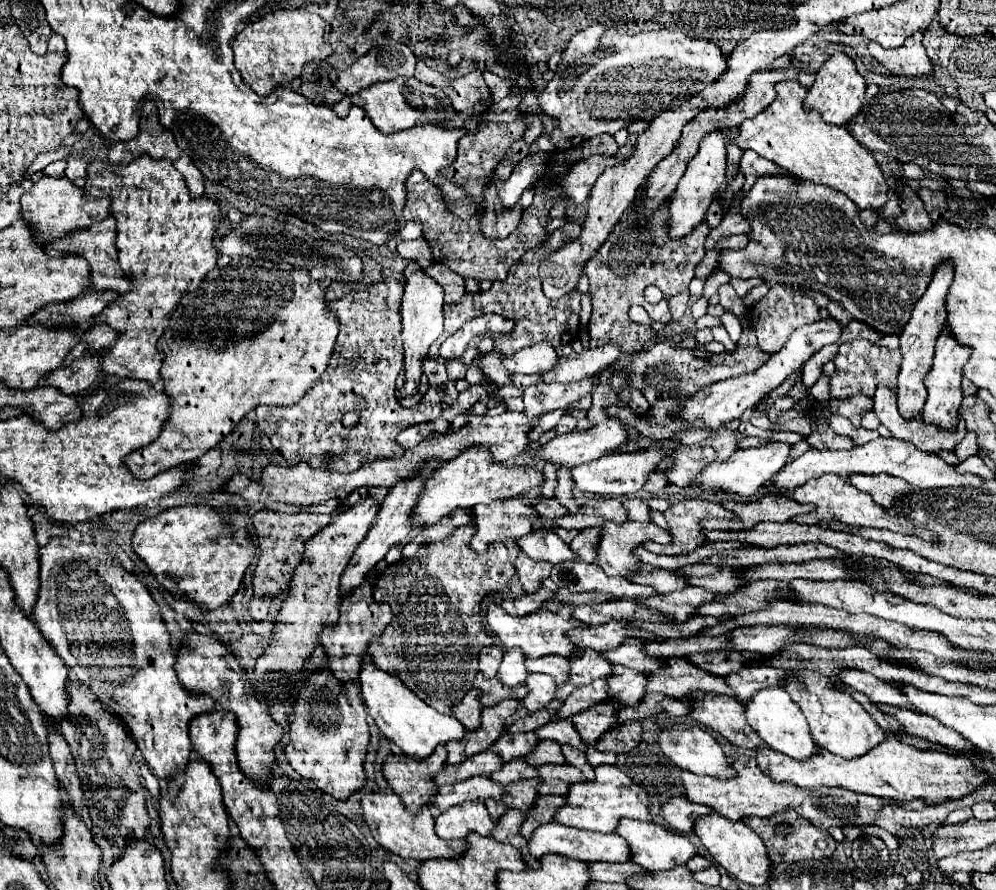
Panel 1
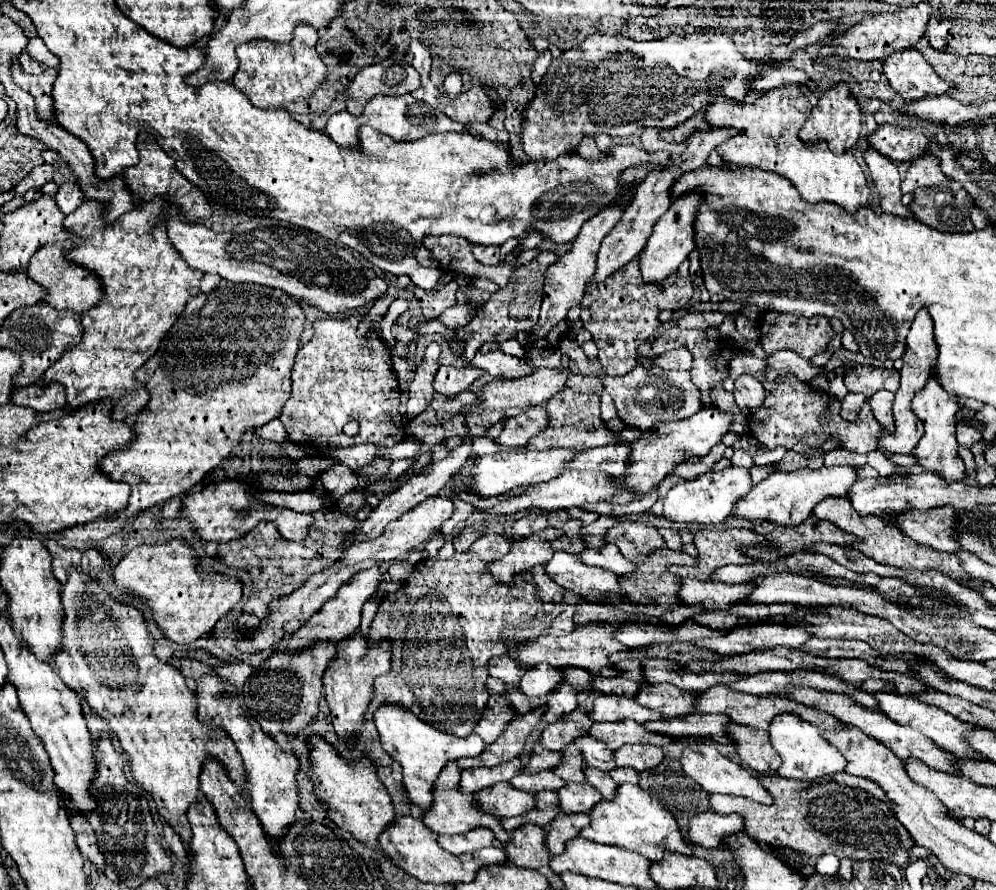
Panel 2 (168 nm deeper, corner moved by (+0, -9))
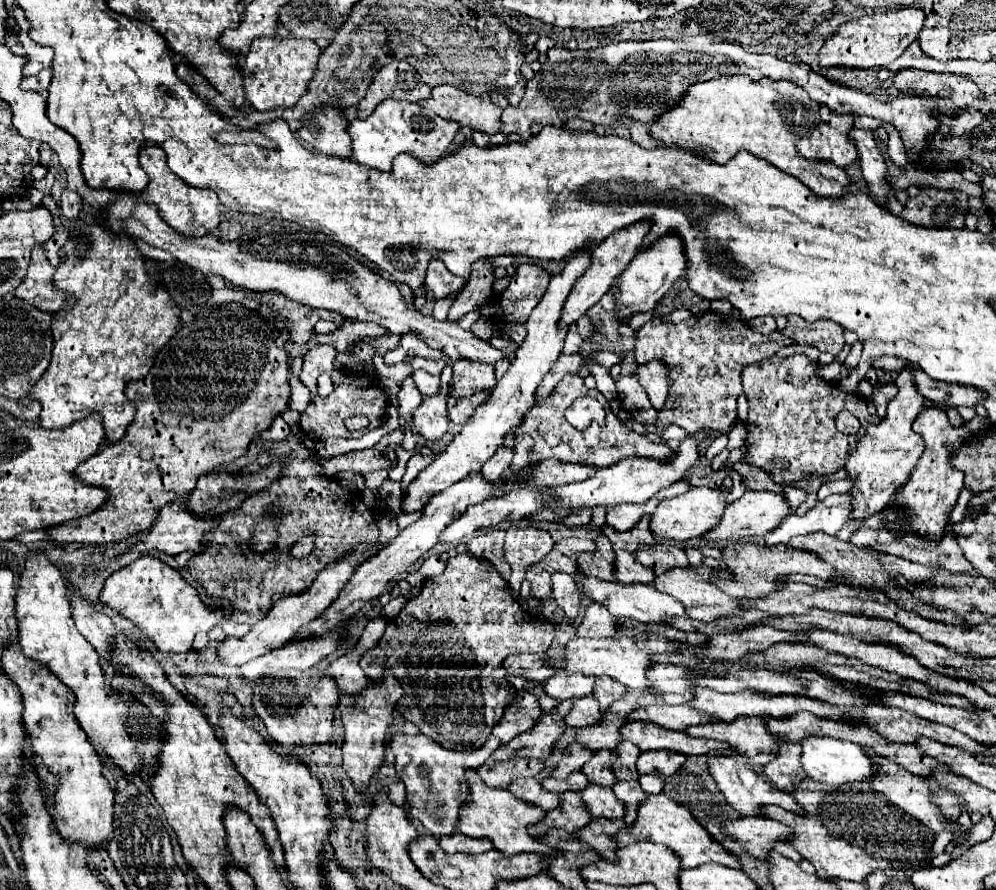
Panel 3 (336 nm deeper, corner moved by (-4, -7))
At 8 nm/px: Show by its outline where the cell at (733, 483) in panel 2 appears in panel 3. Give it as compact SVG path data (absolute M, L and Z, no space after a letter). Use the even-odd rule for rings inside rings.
M693 486L689 492L685 492L681 496L661 500L659 506L655 508L655 512L651 514L651 520L649 520L651 534L661 538L661 540L671 540L671 542L687 542L691 538L703 536L707 530L711 530L715 526L715 522L719 522L723 510L725 510L727 492L729 490L721 490L721 488L697 488L697 486Z

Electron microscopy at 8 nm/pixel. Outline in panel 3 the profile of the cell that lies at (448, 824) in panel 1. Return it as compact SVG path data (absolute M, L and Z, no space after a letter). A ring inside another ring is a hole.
M463 834L443 836L439 840L439 846L447 854L455 854L455 852L461 852L461 854L483 854L483 852L493 850L493 842L489 842L485 838L469 838L469 836L463 836Z

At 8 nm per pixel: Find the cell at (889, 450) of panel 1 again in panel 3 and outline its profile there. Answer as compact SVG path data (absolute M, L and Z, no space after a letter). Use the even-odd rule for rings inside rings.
M745 492L739 500L735 500L731 506L725 508L725 514L721 516L721 522L717 522L717 526L713 526L713 530L709 530L707 534L703 534L703 540L717 544L721 542L745 542L753 536L763 536L769 530L773 530L775 526L779 526L779 522L787 516L789 512L789 502L775 492Z

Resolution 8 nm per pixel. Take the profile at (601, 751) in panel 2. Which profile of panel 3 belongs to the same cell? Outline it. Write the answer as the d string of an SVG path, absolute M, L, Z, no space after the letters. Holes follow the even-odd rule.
M623 740L619 744L619 748L615 750L615 776L619 780L637 780L639 778L639 772L637 772L637 758L639 758L641 750L639 746L633 746L633 742L629 740Z

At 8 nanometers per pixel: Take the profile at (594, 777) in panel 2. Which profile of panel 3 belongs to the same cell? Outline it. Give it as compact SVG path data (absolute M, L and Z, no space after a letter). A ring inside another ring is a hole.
M637 780L631 782L617 782L613 786L613 792L617 794L617 798L621 798L627 806L627 814L625 814L625 824L633 824L637 818L637 806L647 798L647 794L641 790Z

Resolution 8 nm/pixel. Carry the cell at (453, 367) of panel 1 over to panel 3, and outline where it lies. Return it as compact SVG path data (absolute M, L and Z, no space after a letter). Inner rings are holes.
M457 360L451 364L453 368L453 398L469 398L475 392L487 390L493 392L493 386L497 384L495 368L485 362L473 362L473 360Z

